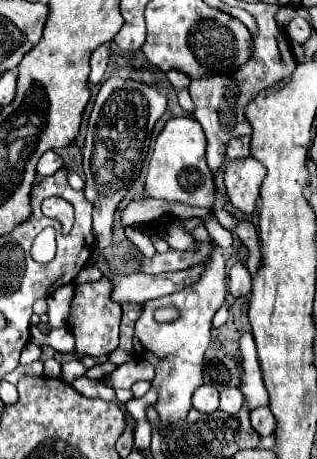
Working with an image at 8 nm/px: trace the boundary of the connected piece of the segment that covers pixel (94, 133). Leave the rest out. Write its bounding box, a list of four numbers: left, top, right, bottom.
[83,75,167,249]

